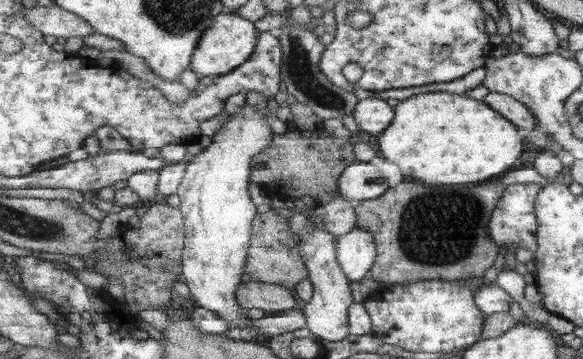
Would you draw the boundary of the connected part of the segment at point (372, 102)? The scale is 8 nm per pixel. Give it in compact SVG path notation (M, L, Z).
M368 97L360 100L352 115L361 130L379 136L392 124L395 107L385 100Z

